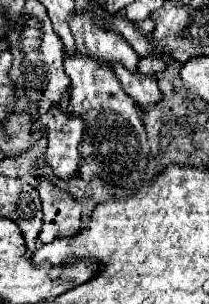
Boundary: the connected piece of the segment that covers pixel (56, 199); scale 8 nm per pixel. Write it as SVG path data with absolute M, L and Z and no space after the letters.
M39 178L39 196L43 202L43 230L39 240L49 244L57 238L73 238L81 232L81 206L69 192L61 192L57 186Z

